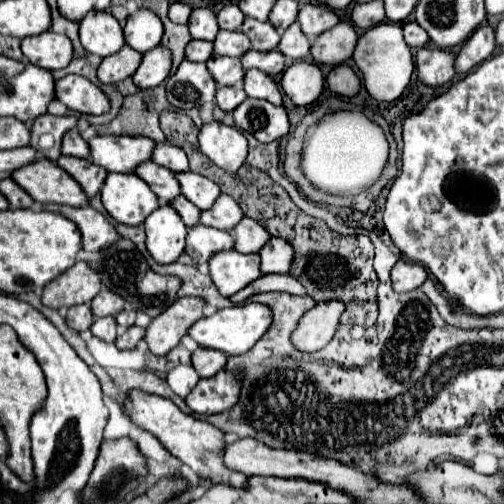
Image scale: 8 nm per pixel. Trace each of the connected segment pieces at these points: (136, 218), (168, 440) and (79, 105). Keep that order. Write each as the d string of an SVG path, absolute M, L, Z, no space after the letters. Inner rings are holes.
M108 174L100 194L106 212L126 226L140 226L160 206L156 194L136 174Z
M130 390L128 404L130 404L130 410L124 406L126 416L134 424L138 424L138 428L156 436L162 442L162 446L166 450L170 450L170 454L176 456L182 464L186 464L194 474L210 480L212 484L230 482L232 486L246 486L248 478L244 474L228 470L222 464L222 448L224 448L226 442L224 442L224 434L216 426L212 426L204 420L198 420L192 414L184 414L172 400L166 400L166 398L156 396L156 394Z
M78 74L60 78L54 86L54 96L62 104L66 104L68 110L78 114L104 114L110 110L110 102L104 92Z

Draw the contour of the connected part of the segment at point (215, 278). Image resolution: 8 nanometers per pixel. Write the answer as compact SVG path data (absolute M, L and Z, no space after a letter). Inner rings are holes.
M222 250L208 262L210 278L222 296L232 296L242 290L254 278L260 276L258 254L240 254L236 250Z

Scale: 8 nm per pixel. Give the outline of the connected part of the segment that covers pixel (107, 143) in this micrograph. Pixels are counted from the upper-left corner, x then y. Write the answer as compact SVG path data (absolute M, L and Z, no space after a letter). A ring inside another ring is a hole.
M94 136L88 140L92 162L108 172L132 172L138 164L150 160L154 140L134 136Z

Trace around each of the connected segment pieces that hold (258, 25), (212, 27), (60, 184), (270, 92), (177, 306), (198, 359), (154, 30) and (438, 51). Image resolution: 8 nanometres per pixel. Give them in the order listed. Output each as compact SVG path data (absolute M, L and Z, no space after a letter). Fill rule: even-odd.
M246 18L244 24L240 26L240 32L246 34L252 42L252 48L260 50L260 52L276 50L278 42L280 42L280 34L270 22L258 22L254 18Z
M196 8L190 14L188 20L188 30L192 38L196 40L214 40L218 34L218 24L216 24L216 14L210 8Z
M38 158L34 164L18 168L12 178L40 204L88 204L86 194L78 188L78 182L46 158Z
M248 70L246 72L244 90L246 90L246 94L250 98L268 100L274 106L280 106L282 104L282 94L280 94L276 82L270 76L266 76L264 72L260 72L260 70Z
M186 296L176 300L168 310L158 314L148 328L146 328L146 344L152 354L164 356L170 352L174 346L180 344L180 338L188 332L188 328L202 318L204 310L204 300Z
M196 348L192 354L192 364L200 378L212 378L226 366L226 356L218 350L206 350L206 348Z
M136 10L124 26L124 40L130 48L144 54L156 48L162 40L162 22L150 10Z
M420 48L414 58L416 76L426 86L442 86L454 76L454 54L442 48Z

